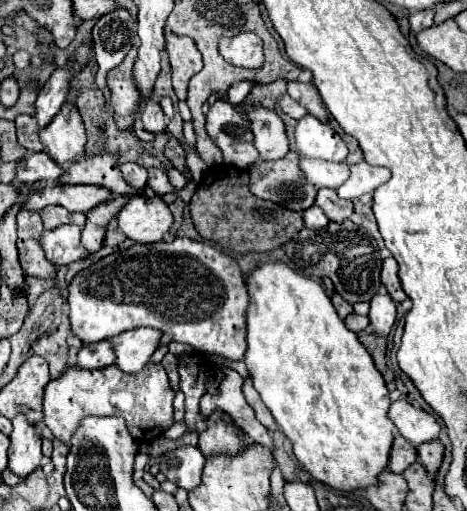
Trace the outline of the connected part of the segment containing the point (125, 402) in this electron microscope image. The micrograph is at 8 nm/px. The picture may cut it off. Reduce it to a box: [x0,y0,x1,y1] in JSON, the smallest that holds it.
[44,363,174,447]

